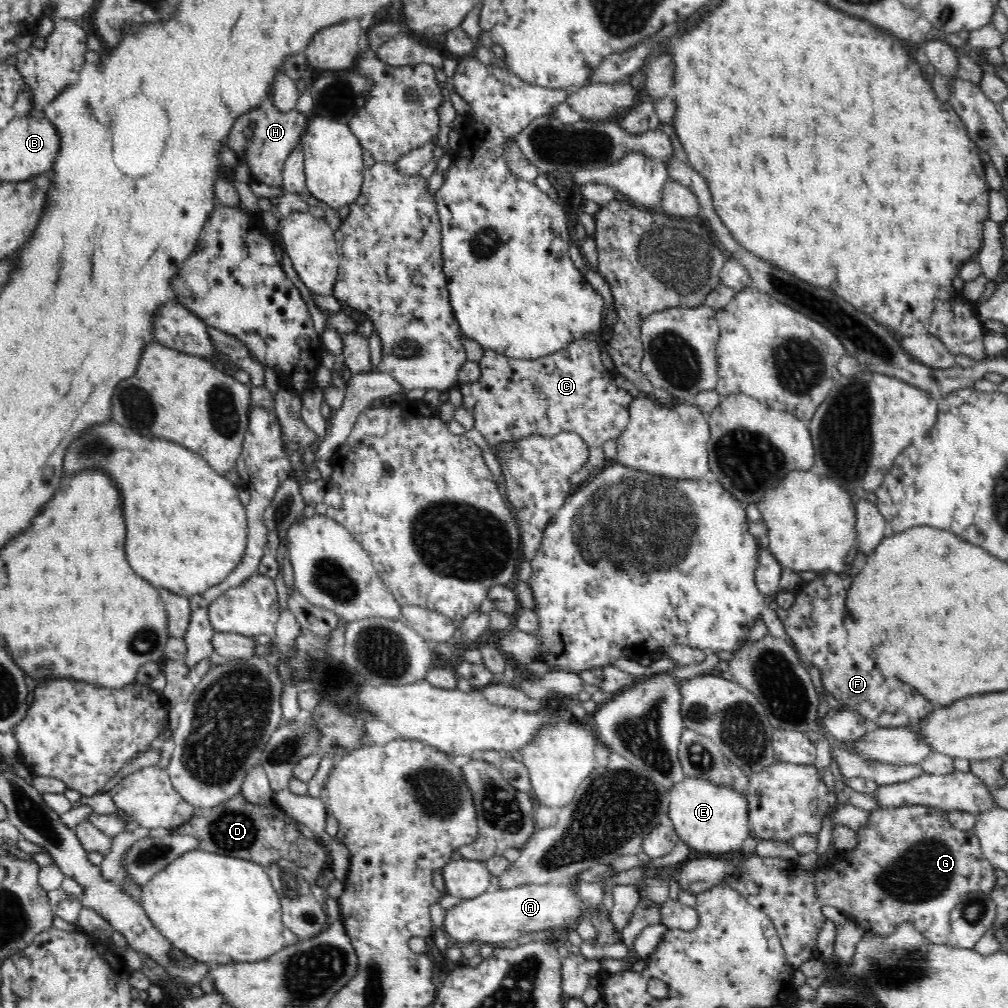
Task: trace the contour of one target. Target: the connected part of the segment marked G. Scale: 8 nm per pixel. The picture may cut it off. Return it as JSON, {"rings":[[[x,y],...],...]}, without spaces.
{"rings":[[[907,805],[900,808],[872,810],[868,824],[857,831],[858,842],[854,850],[845,850],[840,866],[821,862],[822,869],[810,871],[800,868],[794,860],[780,857],[761,857],[752,854],[738,864],[738,874],[729,876],[725,885],[737,890],[751,905],[764,911],[782,942],[786,959],[796,969],[804,962],[819,958],[816,948],[825,916],[822,906],[834,906],[849,916],[868,934],[888,936],[898,924],[909,922],[918,932],[934,945],[948,945],[951,941],[950,913],[960,902],[961,896],[970,892],[990,892],[996,886],[994,865],[982,854],[980,843],[973,830],[958,830],[947,819],[947,812],[938,808],[921,805]]]}

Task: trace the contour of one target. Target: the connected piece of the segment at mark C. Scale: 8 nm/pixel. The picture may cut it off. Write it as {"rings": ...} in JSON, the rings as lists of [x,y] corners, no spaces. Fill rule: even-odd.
{"rings":[[[588,338],[575,340],[566,348],[536,360],[514,359],[485,349],[483,357],[478,362],[481,368],[478,380],[460,384],[463,395],[462,405],[472,412],[474,427],[482,433],[492,450],[498,443],[509,443],[530,435],[549,437],[564,431],[580,435],[588,445],[590,457],[578,472],[570,476],[570,483],[572,485],[584,483],[608,463],[602,447],[604,442],[618,438],[630,420],[628,408],[630,408],[632,396],[616,385],[611,371],[600,359],[602,351],[594,339]]]}

